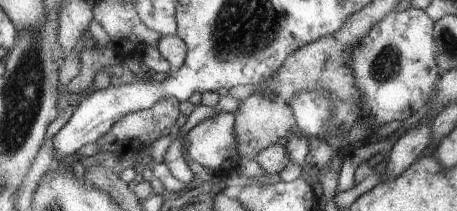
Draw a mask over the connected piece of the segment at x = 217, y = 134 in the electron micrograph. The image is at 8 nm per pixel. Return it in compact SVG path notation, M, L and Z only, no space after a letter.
M219 112L217 115L206 118L194 126L185 137L185 152L190 160L213 171L220 179L237 172L239 160L236 116L232 112Z

